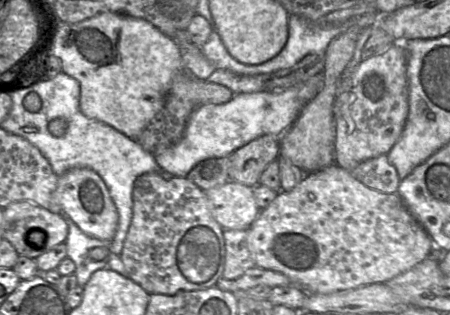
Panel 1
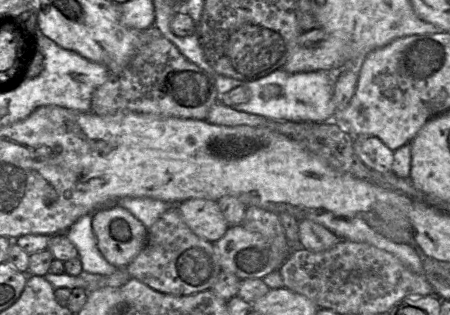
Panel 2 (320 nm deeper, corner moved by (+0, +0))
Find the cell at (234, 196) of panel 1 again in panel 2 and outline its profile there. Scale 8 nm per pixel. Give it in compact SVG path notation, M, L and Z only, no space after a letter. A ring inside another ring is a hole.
M190 199L176 206L185 224L202 239L215 243L229 228L217 201Z

